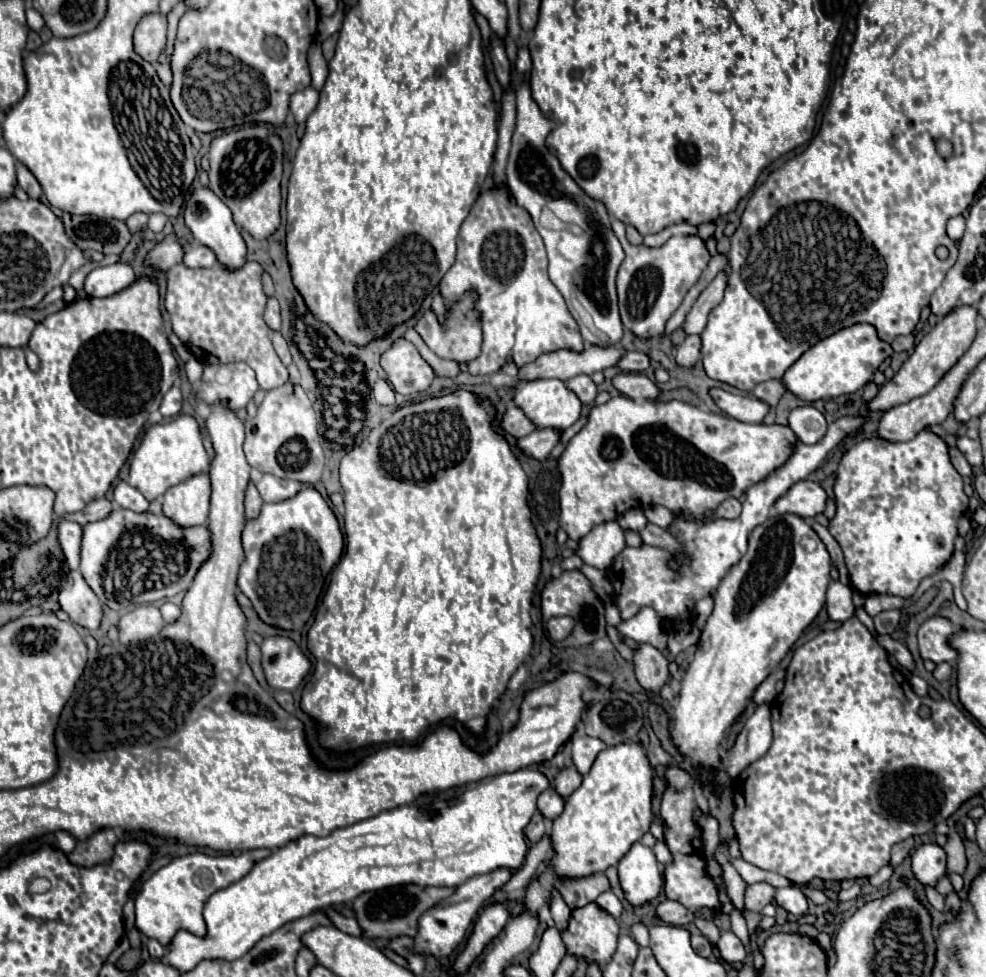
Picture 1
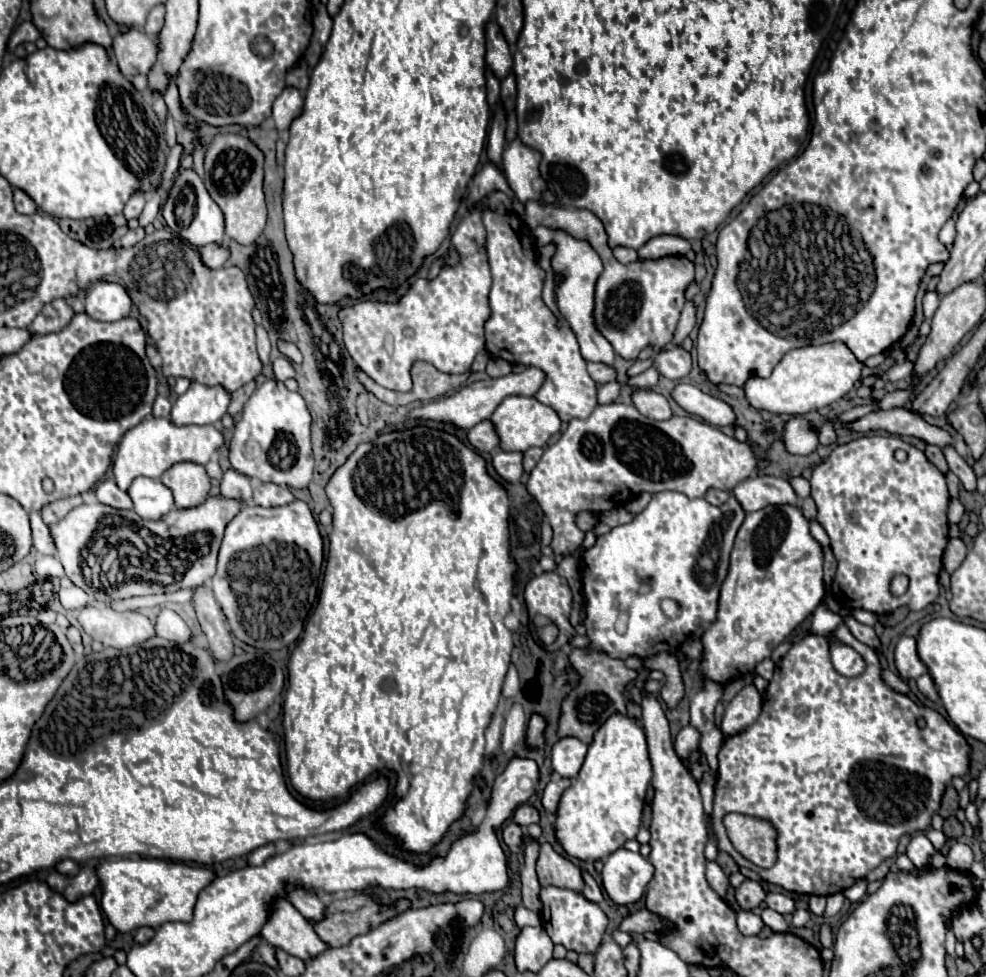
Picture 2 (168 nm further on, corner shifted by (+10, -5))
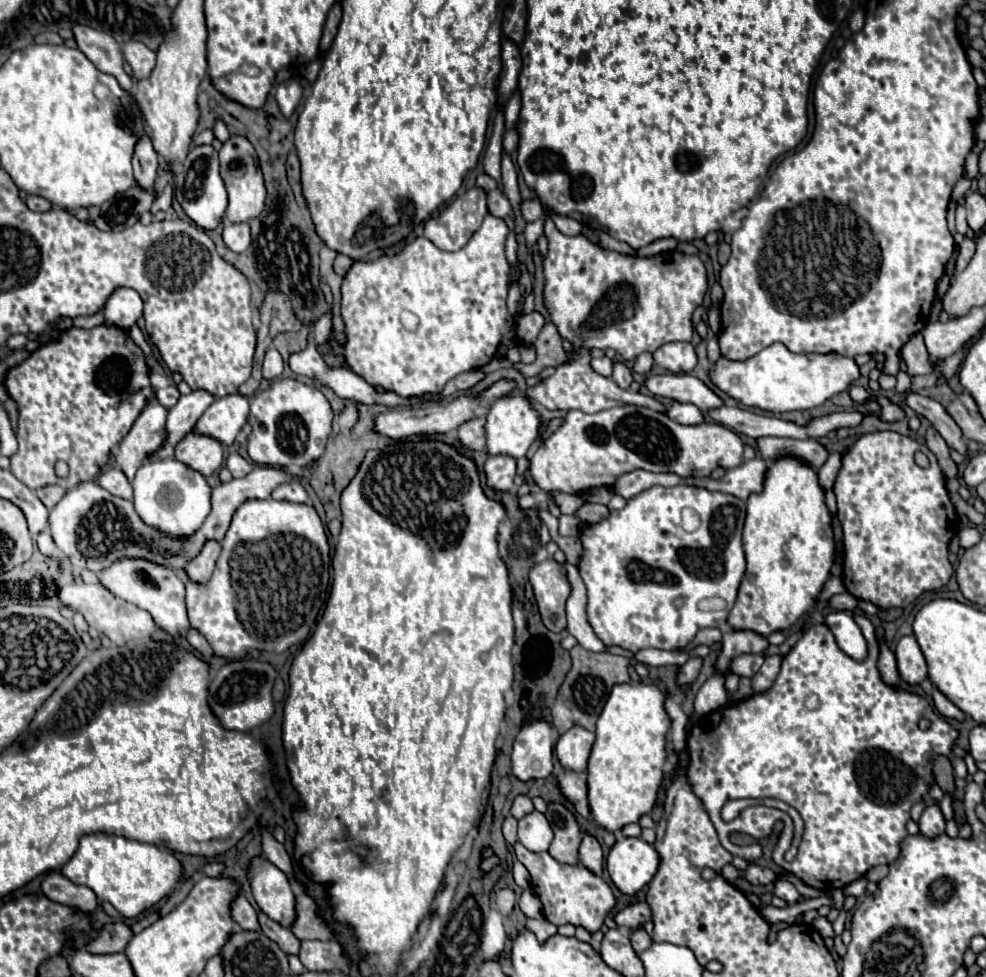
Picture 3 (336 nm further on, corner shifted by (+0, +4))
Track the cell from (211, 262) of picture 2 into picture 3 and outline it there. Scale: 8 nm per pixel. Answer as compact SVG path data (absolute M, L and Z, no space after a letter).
M226 222L222 236L224 236L224 242L230 250L244 252L250 244L250 226L248 226L248 222L242 222L242 224Z

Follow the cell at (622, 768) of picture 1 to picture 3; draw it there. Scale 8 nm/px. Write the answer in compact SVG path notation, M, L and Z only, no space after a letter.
M614 684L604 712L596 722L596 742L588 760L588 802L594 822L610 832L638 822L656 802L664 776L666 736L670 730L664 700L666 692L658 684Z

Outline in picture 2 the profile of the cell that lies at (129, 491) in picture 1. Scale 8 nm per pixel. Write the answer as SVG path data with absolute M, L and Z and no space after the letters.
M108 479L108 481L100 483L98 489L96 489L96 497L98 497L100 503L110 505L114 509L132 509L130 495L124 493L124 491L120 491L114 479Z

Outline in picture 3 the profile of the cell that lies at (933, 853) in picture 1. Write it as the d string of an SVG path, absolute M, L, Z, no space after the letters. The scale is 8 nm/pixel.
M938 804L926 806L926 810L922 812L922 816L920 816L920 820L918 820L920 832L922 832L924 836L928 836L928 838L934 838L934 836L942 834L942 832L944 832L944 822L946 822L946 820L944 820L944 814L942 814L942 810L940 810Z

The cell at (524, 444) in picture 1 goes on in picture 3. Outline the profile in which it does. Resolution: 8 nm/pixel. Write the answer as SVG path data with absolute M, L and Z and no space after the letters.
M490 456L484 462L486 484L494 492L508 492L514 486L516 460L510 456Z

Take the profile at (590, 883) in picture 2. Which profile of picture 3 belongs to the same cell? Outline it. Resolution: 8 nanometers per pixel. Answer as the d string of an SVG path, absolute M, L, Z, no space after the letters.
M584 834L582 842L580 842L580 848L578 848L578 858L580 858L580 864L584 864L588 870L592 870L594 874L602 874L602 846L598 844L598 840L590 834Z

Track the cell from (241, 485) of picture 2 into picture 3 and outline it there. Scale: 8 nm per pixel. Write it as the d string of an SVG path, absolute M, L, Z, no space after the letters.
M232 452L232 454L226 458L226 468L232 472L234 478L240 478L240 476L246 476L254 466L252 466L248 460L244 460L238 452Z

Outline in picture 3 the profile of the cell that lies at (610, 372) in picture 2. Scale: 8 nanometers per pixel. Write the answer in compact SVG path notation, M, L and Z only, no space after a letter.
M608 356L592 360L590 368L592 368L596 374L600 374L600 376L606 376L606 378L610 378L610 376L612 376L612 360L610 360Z

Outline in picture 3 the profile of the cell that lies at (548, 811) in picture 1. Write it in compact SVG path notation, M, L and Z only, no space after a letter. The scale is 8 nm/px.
M518 796L516 800L514 800L514 804L512 804L512 816L516 818L516 820L520 820L522 816L526 816L528 812L532 812L534 810L534 806L532 806L532 800L528 798L528 796Z

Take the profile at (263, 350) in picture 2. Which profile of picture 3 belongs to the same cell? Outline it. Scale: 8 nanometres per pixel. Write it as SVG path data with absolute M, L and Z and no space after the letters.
M274 346L268 348L266 358L264 358L264 366L262 366L262 378L264 380L276 380L282 374L282 356L278 354L278 350Z

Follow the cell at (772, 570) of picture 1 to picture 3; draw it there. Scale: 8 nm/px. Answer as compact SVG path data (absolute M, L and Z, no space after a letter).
M796 456L772 460L762 492L750 494L746 500L744 552L746 574L728 614L734 630L754 630L768 636L774 630L794 626L814 608L816 596L834 564L832 516L826 508L816 468Z

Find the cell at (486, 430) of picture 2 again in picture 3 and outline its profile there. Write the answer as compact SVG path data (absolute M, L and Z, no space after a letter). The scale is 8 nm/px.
M472 418L458 428L458 440L466 450L484 450L484 420Z

